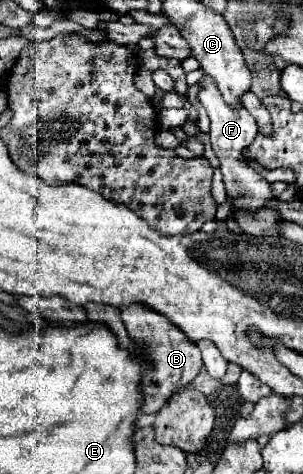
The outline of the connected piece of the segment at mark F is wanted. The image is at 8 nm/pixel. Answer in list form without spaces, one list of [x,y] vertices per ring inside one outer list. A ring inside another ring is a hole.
[[[203,75],[201,81],[199,81],[197,99],[207,109],[207,115],[211,119],[211,133],[209,133],[211,135],[211,147],[213,147],[213,151],[215,151],[219,163],[221,163],[227,195],[243,199],[243,201],[235,201],[235,209],[253,211],[255,207],[257,209],[265,207],[265,201],[273,199],[271,185],[257,171],[253,171],[251,167],[247,167],[245,165],[245,157],[243,157],[243,149],[249,147],[253,143],[255,135],[257,135],[257,123],[255,123],[255,119],[241,105],[229,107],[229,103],[225,103],[225,99],[221,99],[221,91],[217,91],[217,83],[213,83],[213,79],[209,79],[209,75]]]

